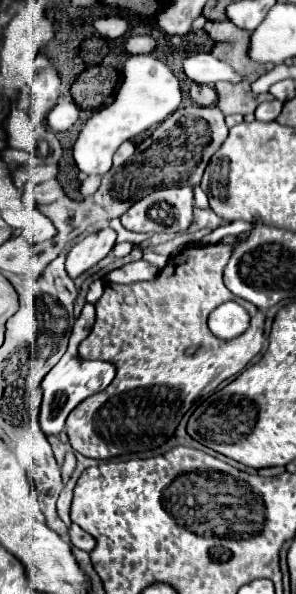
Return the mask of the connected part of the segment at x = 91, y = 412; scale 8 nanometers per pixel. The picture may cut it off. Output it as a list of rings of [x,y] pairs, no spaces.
[[[186,247],[186,251],[178,253],[176,257],[172,257],[172,259],[168,261],[168,265],[160,271],[160,275],[158,275],[154,281],[136,281],[136,283],[132,283],[132,285],[106,283],[104,295],[96,301],[96,323],[94,323],[90,335],[80,343],[78,353],[82,355],[82,359],[102,359],[102,361],[112,363],[112,365],[116,367],[116,377],[114,377],[114,381],[108,385],[108,389],[104,389],[104,391],[92,395],[92,397],[88,397],[88,399],[84,399],[84,401],[72,411],[72,415],[68,415],[68,419],[66,419],[66,433],[68,433],[70,445],[72,445],[74,451],[82,453],[84,457],[92,457],[92,459],[108,459],[108,457],[118,455],[122,449],[128,449],[128,451],[148,451],[148,449],[160,447],[162,443],[166,443],[166,439],[172,437],[172,433],[174,433],[176,425],[180,423],[180,419],[184,417],[184,413],[188,413],[190,409],[196,407],[198,399],[202,397],[202,391],[204,391],[212,381],[214,381],[212,385],[218,385],[220,381],[226,381],[226,379],[238,375],[238,373],[250,363],[250,359],[260,353],[260,349],[262,349],[262,345],[264,345],[264,313],[260,313],[260,309],[252,307],[252,303],[244,303],[244,301],[238,299],[238,303],[250,313],[252,319],[250,319],[248,331],[242,333],[242,335],[236,337],[236,339],[222,341],[222,339],[214,337],[214,335],[210,333],[208,325],[206,325],[206,319],[208,319],[208,315],[210,315],[210,311],[212,311],[214,307],[222,305],[224,301],[234,299],[234,295],[226,289],[226,285],[224,285],[224,281],[222,281],[222,271],[224,271],[224,267],[228,265],[228,255],[230,255],[230,253],[232,253],[230,247]]]

